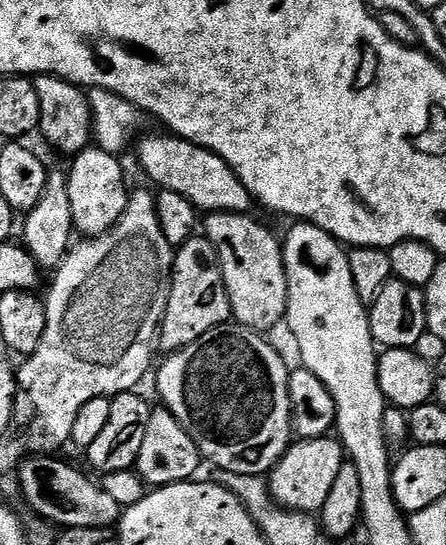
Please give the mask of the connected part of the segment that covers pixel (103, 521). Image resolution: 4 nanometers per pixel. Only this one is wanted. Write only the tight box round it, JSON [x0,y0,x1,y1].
[17,456,121,528]

